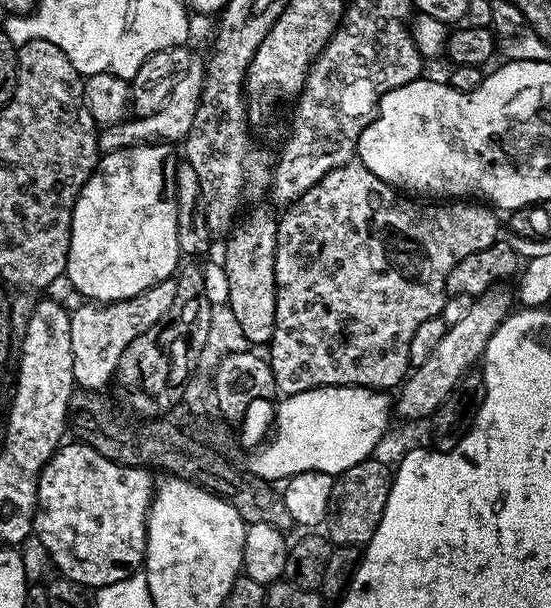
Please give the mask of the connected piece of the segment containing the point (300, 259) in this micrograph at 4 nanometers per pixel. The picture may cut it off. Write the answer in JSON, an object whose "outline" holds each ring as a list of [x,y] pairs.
{"outline":[[[359,159],[347,161],[334,171],[330,171],[314,187],[310,187],[298,200],[291,202],[288,209],[279,218],[276,226],[276,258],[274,259],[274,279],[276,280],[276,322],[274,335],[270,342],[272,357],[270,364],[276,388],[281,394],[289,395],[310,391],[312,388],[327,385],[360,385],[383,391],[392,391],[403,382],[410,372],[408,356],[410,355],[410,339],[414,339],[414,331],[426,323],[426,319],[441,316],[444,312],[446,294],[444,284],[446,275],[466,255],[474,255],[474,251],[482,251],[482,247],[490,247],[501,236],[502,225],[496,222],[497,214],[487,204],[464,205],[468,203],[428,203],[432,205],[415,205],[407,196],[401,195],[393,186],[387,185],[378,175],[374,175]]]}

